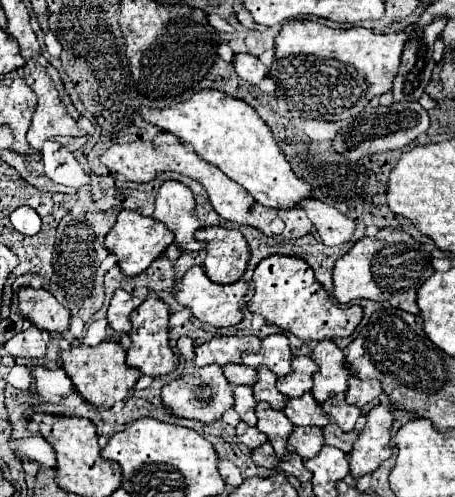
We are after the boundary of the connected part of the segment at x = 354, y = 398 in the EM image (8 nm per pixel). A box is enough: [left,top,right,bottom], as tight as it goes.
[345,376,381,406]

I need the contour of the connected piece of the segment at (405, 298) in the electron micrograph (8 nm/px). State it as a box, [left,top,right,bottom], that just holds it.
[333,230,433,314]

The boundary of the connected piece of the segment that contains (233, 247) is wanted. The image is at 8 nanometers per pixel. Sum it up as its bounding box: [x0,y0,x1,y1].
[195,226,249,284]

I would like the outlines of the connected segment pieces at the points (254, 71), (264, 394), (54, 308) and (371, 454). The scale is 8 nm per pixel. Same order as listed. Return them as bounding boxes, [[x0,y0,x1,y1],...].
[[233,54,269,84],[253,368,287,410],[19,288,71,332],[349,406,393,480]]

